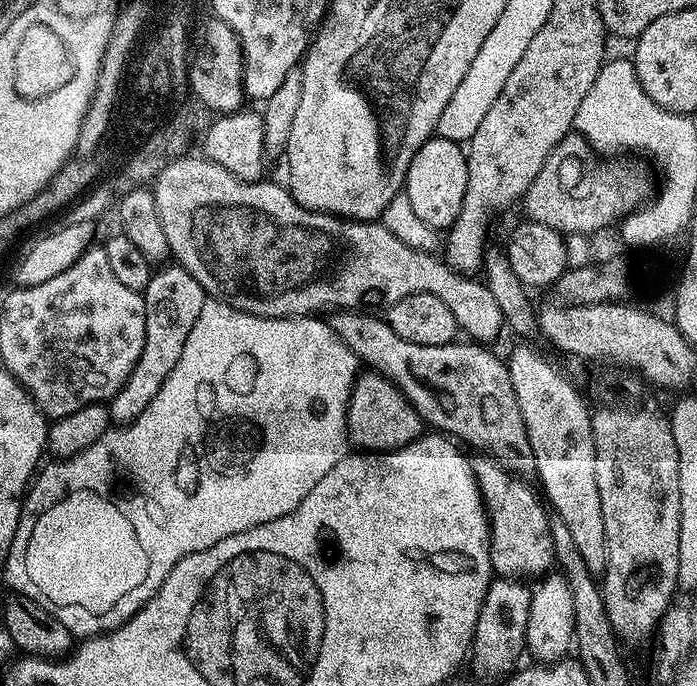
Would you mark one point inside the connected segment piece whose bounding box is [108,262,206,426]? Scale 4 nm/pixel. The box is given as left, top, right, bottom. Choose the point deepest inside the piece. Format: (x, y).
(173, 298)

